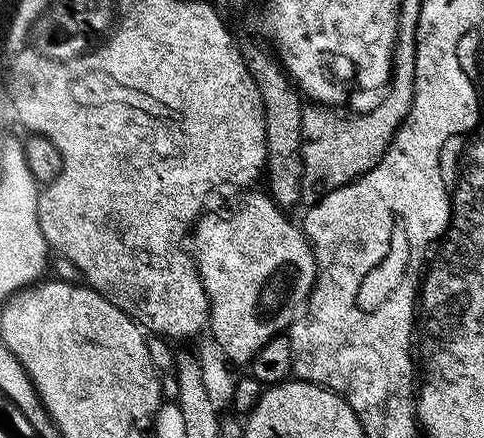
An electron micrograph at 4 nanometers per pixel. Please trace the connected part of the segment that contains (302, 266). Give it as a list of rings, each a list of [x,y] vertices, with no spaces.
[[[260,192],[249,193],[232,216],[204,215],[193,229],[194,258],[199,265],[199,277],[205,286],[207,300],[211,303],[209,328],[227,359],[235,366],[246,365],[255,357],[257,350],[269,342],[269,338],[290,329],[292,320],[308,303],[317,275],[315,252],[302,227],[296,221],[294,224],[287,217],[290,215],[270,195]]]

